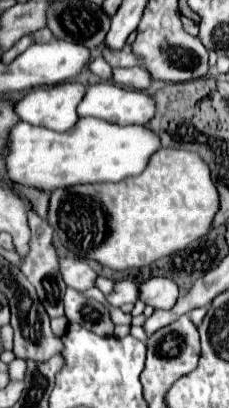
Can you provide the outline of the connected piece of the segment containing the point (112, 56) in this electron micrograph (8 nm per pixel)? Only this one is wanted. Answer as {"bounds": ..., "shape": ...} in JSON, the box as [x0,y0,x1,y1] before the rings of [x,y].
{"bounds":[103,46,139,68],"shape":[[[103,46],[103,58],[111,64],[111,68],[127,68],[127,66],[139,66],[135,54],[131,54],[131,46],[123,46],[121,50],[107,50]]]}

